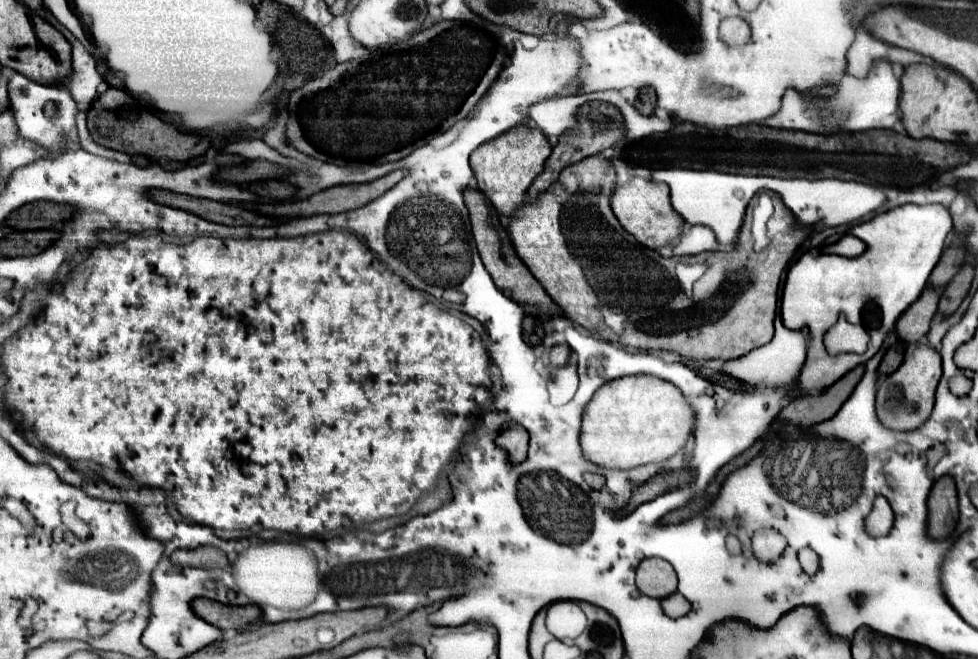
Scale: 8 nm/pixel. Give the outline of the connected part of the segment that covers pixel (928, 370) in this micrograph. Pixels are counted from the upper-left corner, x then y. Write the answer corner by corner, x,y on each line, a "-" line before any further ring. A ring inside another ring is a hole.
920,343
904,359
904,363
892,375
888,375
884,383
878,385
878,393
876,393
878,419
888,429
896,429
896,431
910,431
910,429
920,427
928,419
928,415
934,407
934,391
940,381
940,375
942,375
940,353
936,349

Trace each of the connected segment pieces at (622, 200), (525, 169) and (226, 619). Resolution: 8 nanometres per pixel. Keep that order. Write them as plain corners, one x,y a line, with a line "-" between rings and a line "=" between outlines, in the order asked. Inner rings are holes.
630,177
630,181
614,189
610,205
620,225
650,249
660,249
662,245
666,245
668,241
676,239
682,233
684,219
672,209
668,185
664,183
656,183
644,177
=
530,127
512,129
508,133
502,133
500,137
494,137
492,141
486,141
470,157
478,189
492,201
492,205
500,213
512,215
526,201
526,191
534,181
534,177
542,171
550,151
552,145
544,137
544,133
540,133
540,129
=
198,597
192,601
192,611
208,621
210,625
216,625
220,629
240,629
246,625
252,625
260,619
260,607
246,605
246,607
230,607
222,605
218,601
210,601
204,597

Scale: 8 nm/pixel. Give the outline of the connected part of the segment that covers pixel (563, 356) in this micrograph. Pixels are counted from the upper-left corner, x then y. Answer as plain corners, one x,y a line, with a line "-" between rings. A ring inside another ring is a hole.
554,345
552,351
550,351
550,363
554,367
564,365
568,361
568,357
570,357
570,347
568,345

